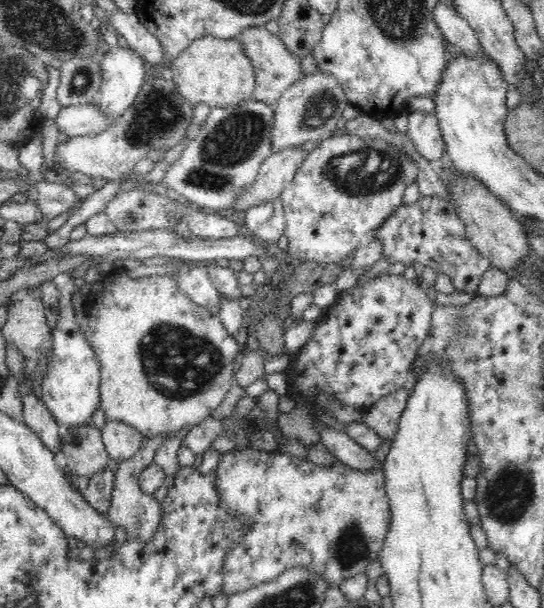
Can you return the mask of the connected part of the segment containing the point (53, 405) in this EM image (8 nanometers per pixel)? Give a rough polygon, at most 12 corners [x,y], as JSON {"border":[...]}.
{"border":[[57,274],[60,318],[40,398],[58,424],[92,424],[101,365],[75,323],[73,274]]}

